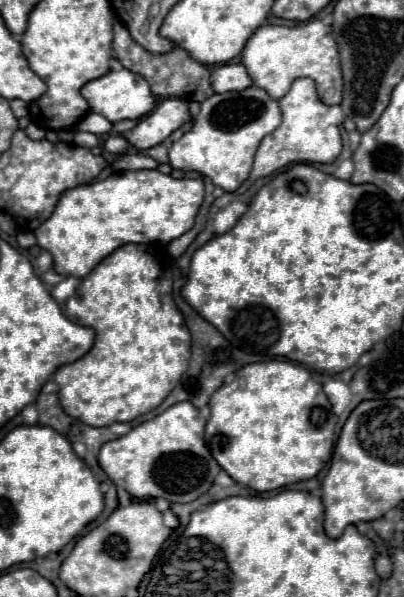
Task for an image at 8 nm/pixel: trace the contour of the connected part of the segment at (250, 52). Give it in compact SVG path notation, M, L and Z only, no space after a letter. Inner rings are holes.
M311 19L305 25L297 27L279 27L279 25L263 25L259 27L247 41L241 53L241 65L247 69L255 87L265 89L269 97L275 101L281 99L293 79L309 77L315 81L317 93L325 105L337 105L343 93L343 77L339 65L337 45L331 37L331 27L321 19Z

